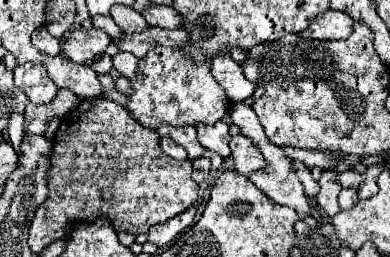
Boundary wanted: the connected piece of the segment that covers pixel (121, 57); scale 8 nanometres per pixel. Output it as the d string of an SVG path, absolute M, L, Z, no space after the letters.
M118 52L118 54L112 58L112 62L114 62L114 68L116 68L122 76L126 76L128 80L140 80L140 78L142 78L142 74L138 72L138 58L136 58L134 54Z

